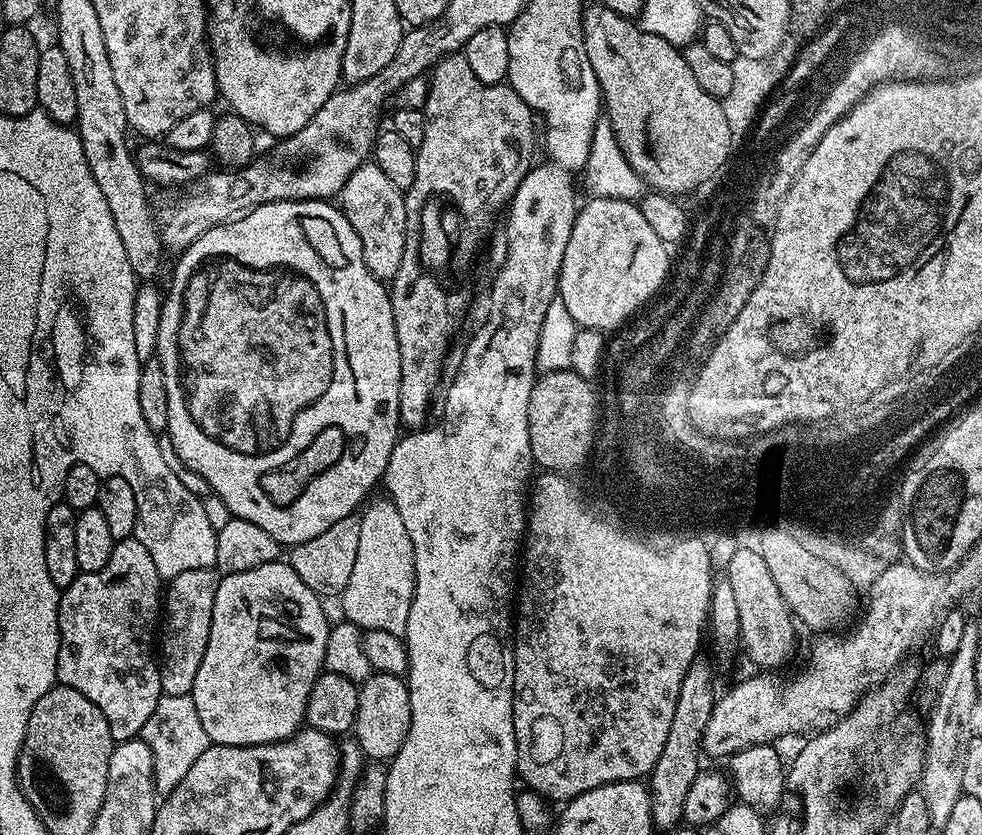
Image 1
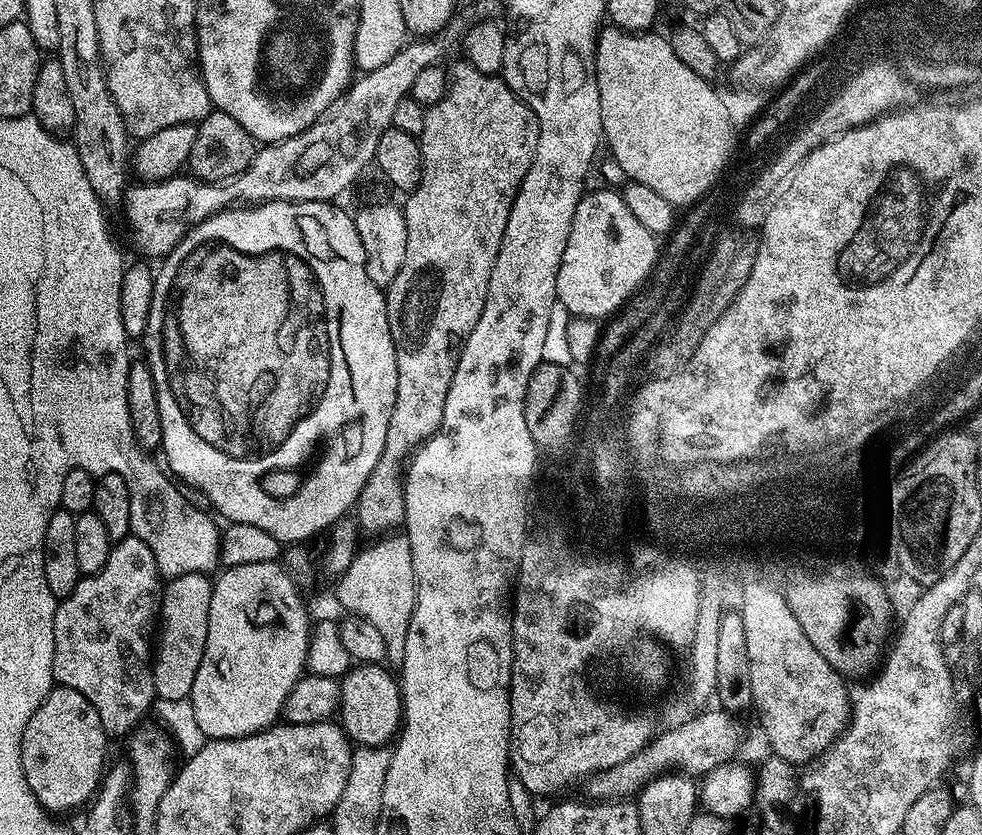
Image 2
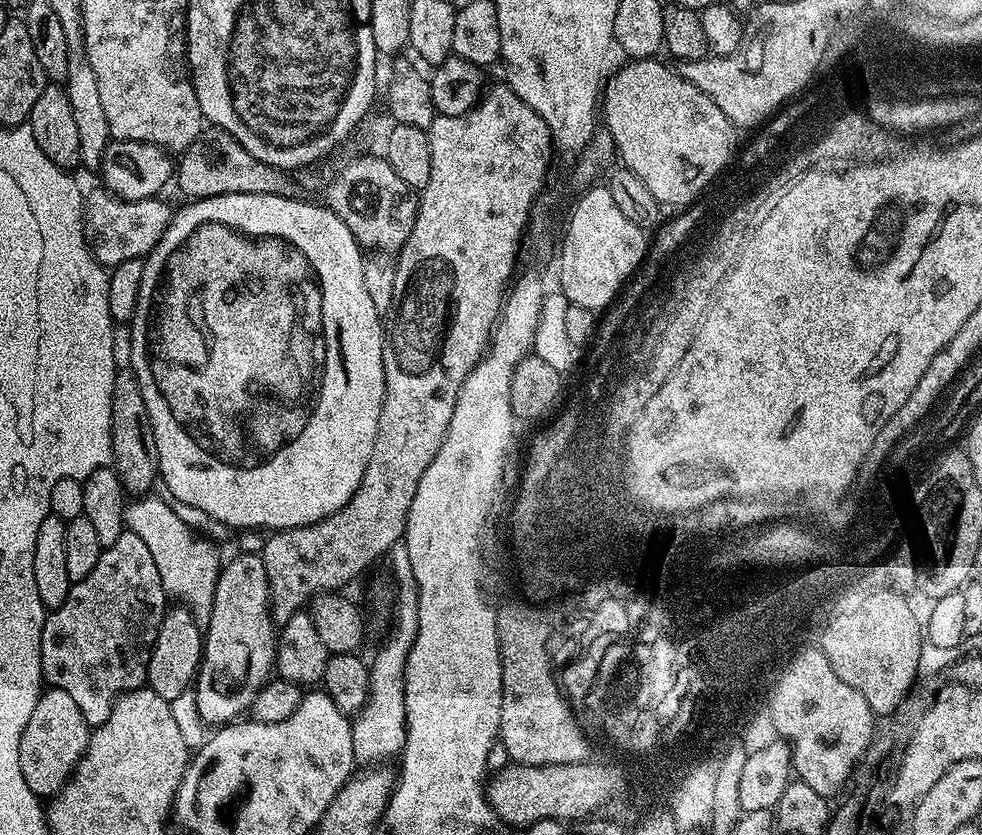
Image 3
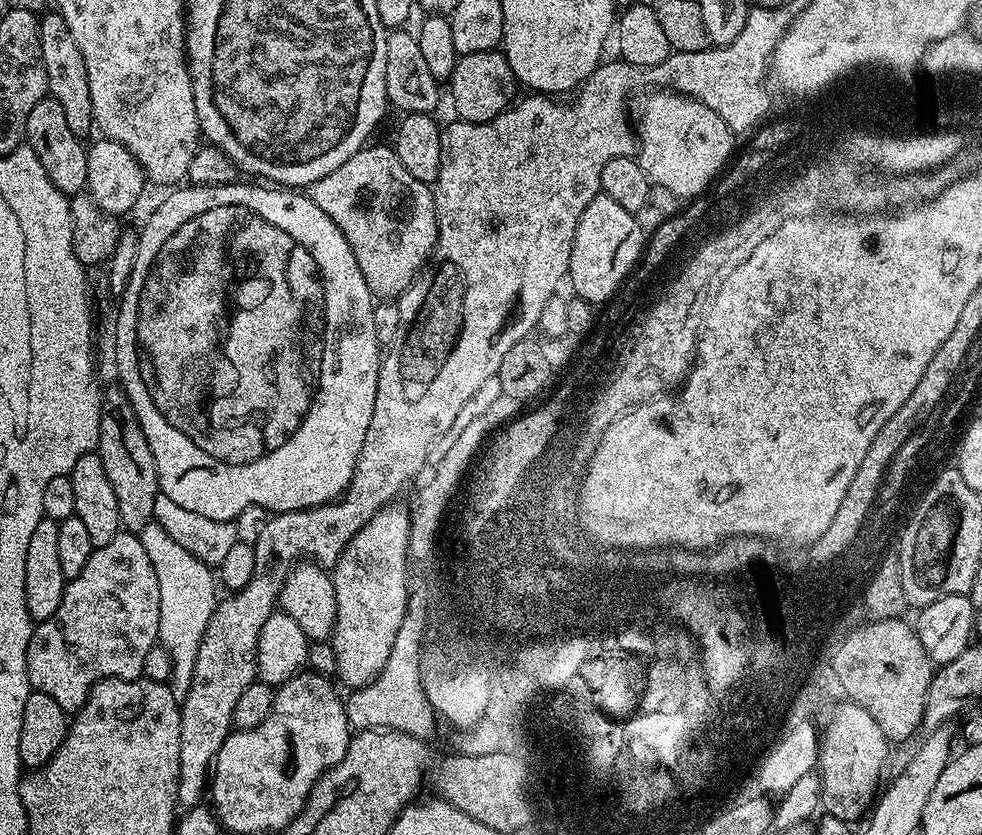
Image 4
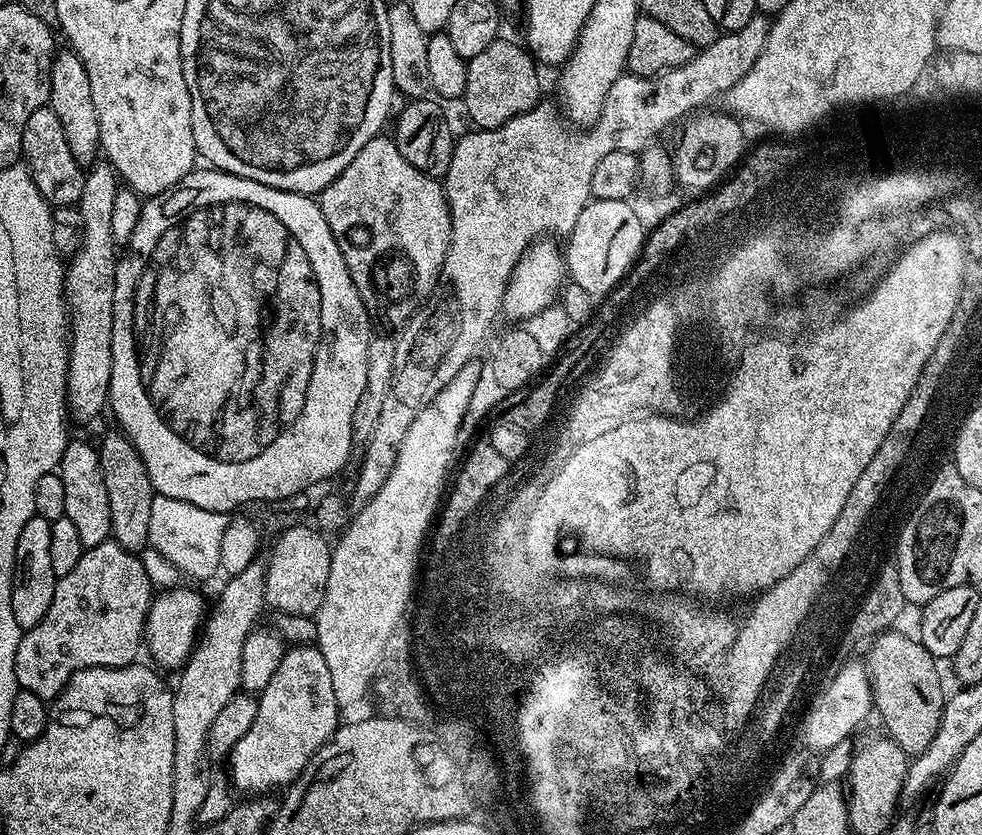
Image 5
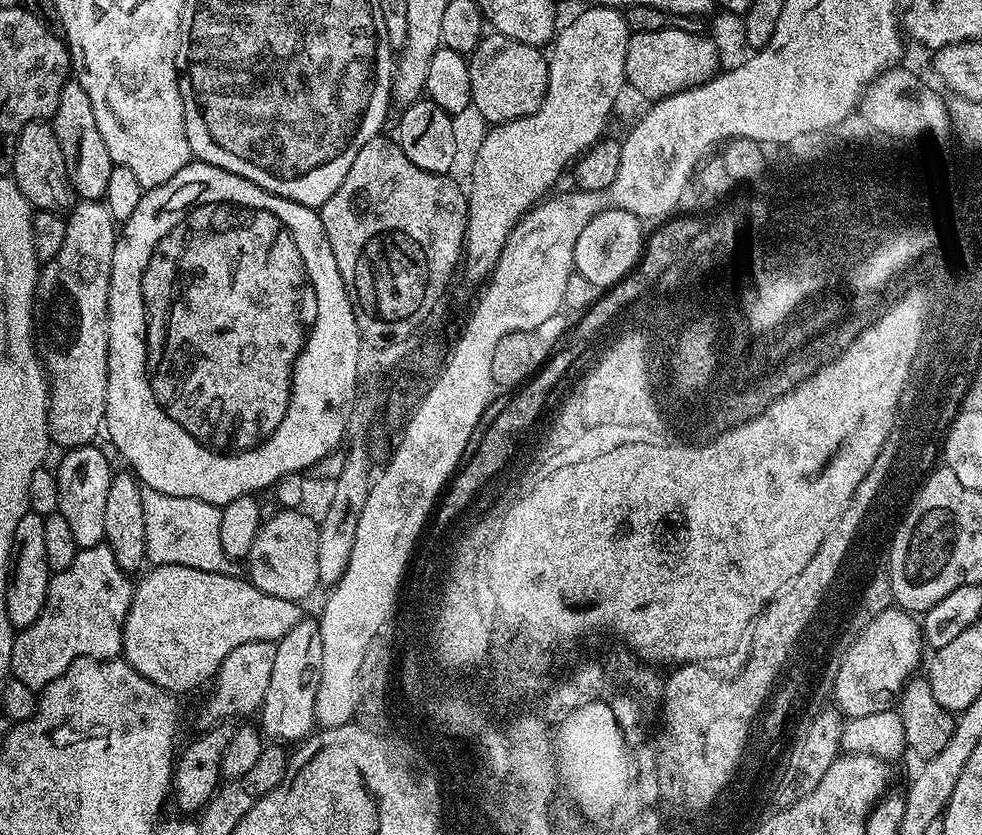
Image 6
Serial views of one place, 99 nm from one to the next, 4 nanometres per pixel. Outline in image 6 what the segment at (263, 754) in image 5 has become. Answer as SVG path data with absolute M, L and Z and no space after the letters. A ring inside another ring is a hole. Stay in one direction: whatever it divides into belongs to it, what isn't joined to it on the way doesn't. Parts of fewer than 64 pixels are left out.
M319 619L300 620L298 626L294 626L290 634L275 641L275 645L274 670L270 673L270 686L266 686L266 698L258 713L258 724L269 741L300 742L313 735L318 724L315 700L318 698L319 682L322 678L322 634Z

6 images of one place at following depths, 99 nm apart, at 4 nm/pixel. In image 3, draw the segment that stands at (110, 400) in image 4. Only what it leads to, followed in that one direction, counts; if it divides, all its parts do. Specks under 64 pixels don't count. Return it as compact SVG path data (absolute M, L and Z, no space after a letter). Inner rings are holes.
M117 367L114 378L114 398L112 399L112 464L124 491L128 494L148 494L152 483L157 483L160 463L158 462L158 446L154 442L154 430L150 426L150 414L146 414L146 401L142 398L142 386L138 386L138 378L131 367Z

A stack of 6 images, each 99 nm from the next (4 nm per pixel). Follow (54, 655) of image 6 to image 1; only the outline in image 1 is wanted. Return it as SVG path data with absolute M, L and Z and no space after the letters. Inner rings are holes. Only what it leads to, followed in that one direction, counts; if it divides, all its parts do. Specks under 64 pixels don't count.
M135 538L118 540L102 570L81 572L68 588L61 591L57 681L78 690L78 694L86 694L86 698L106 714L113 741L137 739L162 695L158 663L158 621L161 616L162 579L149 551Z

